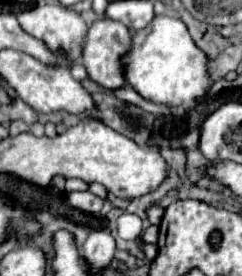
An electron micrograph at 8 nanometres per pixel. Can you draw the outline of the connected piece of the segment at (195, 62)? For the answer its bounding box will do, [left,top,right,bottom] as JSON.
[124,16,214,110]

